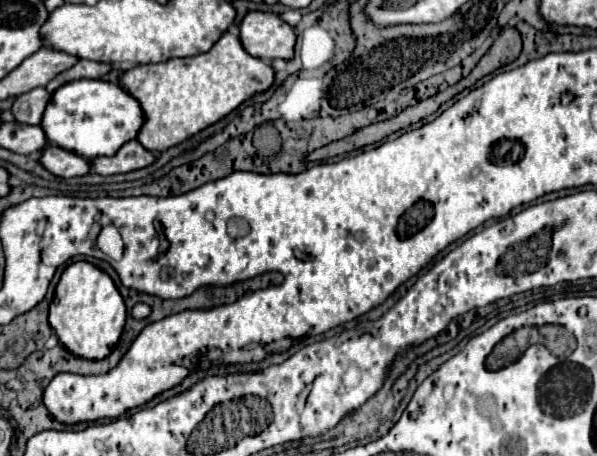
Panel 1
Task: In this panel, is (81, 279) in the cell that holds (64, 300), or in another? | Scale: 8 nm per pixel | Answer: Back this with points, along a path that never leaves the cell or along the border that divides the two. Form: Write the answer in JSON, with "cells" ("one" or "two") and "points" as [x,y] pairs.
{"cells":"one","points":[[78,293]]}

